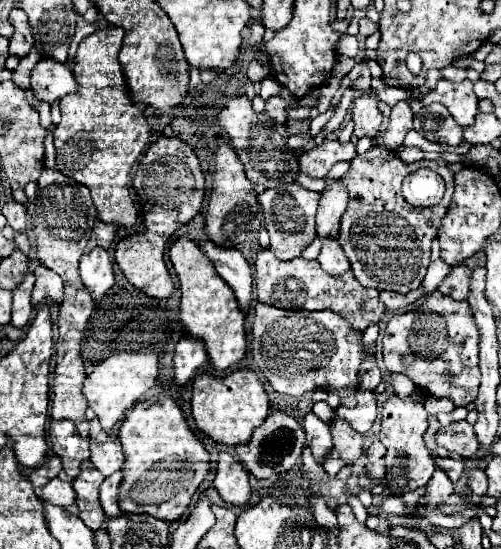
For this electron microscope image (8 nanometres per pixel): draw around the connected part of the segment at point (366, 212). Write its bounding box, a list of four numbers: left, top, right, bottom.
[338,146,454,294]

